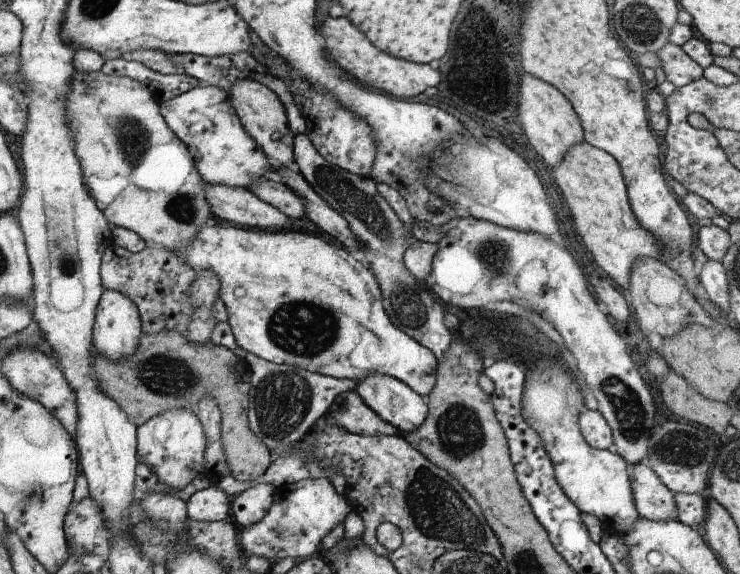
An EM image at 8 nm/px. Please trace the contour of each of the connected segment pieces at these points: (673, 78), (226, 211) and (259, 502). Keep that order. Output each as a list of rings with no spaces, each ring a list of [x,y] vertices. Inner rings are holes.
[[[666,43],[657,52],[665,80],[676,87],[690,84],[703,77],[703,68],[674,43]]]
[[[208,184],[206,200],[216,221],[237,227],[278,231],[288,228],[289,217],[258,198],[246,187]]]
[[[261,482],[237,494],[232,500],[231,517],[243,528],[261,521],[272,506],[275,490],[274,485]]]

